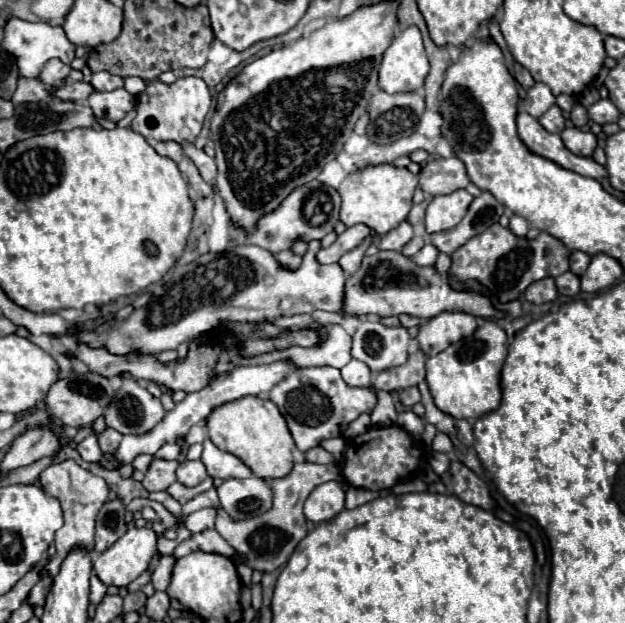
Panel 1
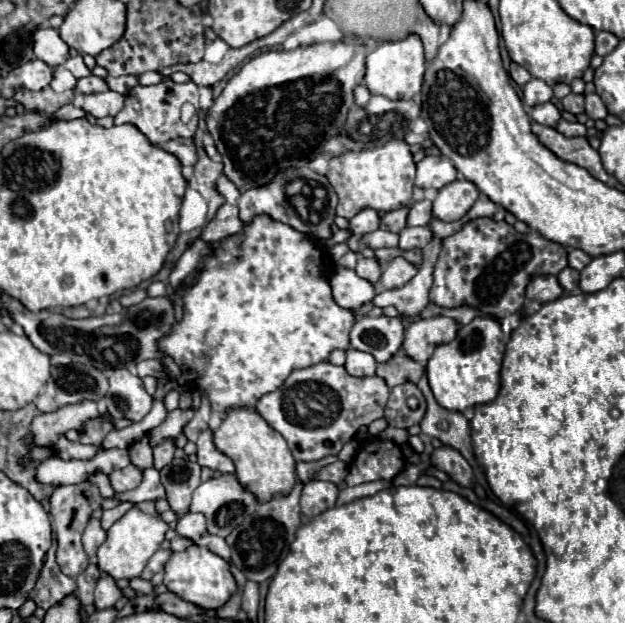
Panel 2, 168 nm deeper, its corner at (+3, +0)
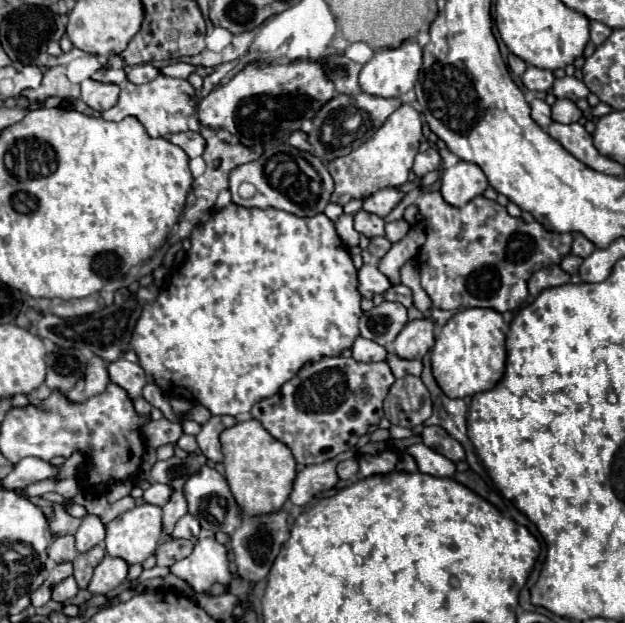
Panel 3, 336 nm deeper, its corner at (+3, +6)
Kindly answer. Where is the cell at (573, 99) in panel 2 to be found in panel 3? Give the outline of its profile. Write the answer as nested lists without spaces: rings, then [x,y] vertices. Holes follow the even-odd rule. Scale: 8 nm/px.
[[[562,77],[562,79],[556,79],[554,85],[552,85],[552,93],[556,95],[556,99],[570,99],[570,101],[576,101],[580,97],[588,97],[588,87],[578,81],[576,77]]]

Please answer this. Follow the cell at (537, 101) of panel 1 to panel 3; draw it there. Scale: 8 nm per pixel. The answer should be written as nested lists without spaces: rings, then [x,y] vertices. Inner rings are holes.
[[[528,67],[526,73],[522,75],[522,83],[528,91],[548,91],[554,83],[554,75],[548,69]]]

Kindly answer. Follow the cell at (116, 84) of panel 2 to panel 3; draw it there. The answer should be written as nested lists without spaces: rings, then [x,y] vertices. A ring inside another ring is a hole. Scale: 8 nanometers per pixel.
[[[128,65],[126,75],[132,83],[148,83],[160,75],[160,69],[154,65]]]

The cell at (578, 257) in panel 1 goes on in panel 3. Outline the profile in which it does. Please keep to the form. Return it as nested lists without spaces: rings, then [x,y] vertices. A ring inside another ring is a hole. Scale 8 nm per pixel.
[[[574,233],[574,243],[572,243],[572,253],[578,257],[588,257],[592,251],[596,249],[596,245],[592,241],[588,241],[584,235]]]

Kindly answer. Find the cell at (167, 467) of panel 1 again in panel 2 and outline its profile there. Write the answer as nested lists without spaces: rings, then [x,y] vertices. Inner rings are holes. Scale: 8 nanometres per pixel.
[[[164,441],[164,443],[160,443],[160,445],[156,445],[154,447],[154,469],[162,469],[162,467],[166,467],[166,463],[170,463],[172,459],[174,459],[174,441]]]

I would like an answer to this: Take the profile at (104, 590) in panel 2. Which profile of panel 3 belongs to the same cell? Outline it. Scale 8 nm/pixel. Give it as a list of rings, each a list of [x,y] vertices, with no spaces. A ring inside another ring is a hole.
[[[106,555],[102,559],[102,563],[94,569],[88,591],[94,595],[114,593],[118,589],[118,585],[126,581],[126,577],[128,577],[128,563],[122,561],[122,557]]]

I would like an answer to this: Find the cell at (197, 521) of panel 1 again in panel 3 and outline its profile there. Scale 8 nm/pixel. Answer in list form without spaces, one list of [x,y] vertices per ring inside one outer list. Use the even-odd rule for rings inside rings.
[[[190,513],[184,515],[174,527],[174,537],[192,539],[192,537],[198,537],[198,533],[200,533],[200,523]]]

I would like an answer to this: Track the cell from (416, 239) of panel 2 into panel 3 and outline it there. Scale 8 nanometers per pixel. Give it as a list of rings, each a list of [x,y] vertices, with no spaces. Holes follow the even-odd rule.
[[[404,219],[394,221],[394,223],[386,223],[386,239],[390,243],[396,243],[396,241],[400,241],[408,233],[408,229],[410,229],[410,225]]]

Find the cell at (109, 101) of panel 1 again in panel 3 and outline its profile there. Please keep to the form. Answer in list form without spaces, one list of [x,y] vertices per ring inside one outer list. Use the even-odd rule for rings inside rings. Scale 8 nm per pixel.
[[[94,79],[82,81],[82,101],[86,105],[90,105],[94,111],[106,111],[106,109],[114,107],[118,101],[118,95],[120,95],[118,85],[100,83]]]

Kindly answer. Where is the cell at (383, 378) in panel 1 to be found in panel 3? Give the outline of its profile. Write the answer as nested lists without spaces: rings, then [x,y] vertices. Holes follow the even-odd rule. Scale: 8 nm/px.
[[[388,353],[388,365],[394,373],[394,377],[404,377],[404,375],[420,375],[422,373],[422,361],[408,361],[400,359],[394,353]]]

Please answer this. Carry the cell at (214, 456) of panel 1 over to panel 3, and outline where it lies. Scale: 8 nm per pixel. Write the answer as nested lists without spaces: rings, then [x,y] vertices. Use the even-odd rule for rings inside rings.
[[[230,415],[210,417],[208,423],[202,425],[202,431],[196,435],[196,439],[198,439],[198,447],[210,461],[220,463],[224,459],[222,449],[220,449],[220,433],[234,425],[236,425],[236,417],[230,417]]]

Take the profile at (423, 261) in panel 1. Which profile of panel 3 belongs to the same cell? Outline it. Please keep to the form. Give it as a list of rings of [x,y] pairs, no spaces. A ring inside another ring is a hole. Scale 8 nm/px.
[[[412,225],[410,233],[406,233],[406,237],[404,237],[402,241],[394,243],[392,249],[380,259],[378,269],[380,269],[394,285],[400,283],[400,267],[418,253],[418,249],[422,247],[422,243],[424,243],[424,231],[422,231],[420,227],[416,227],[416,225]]]

